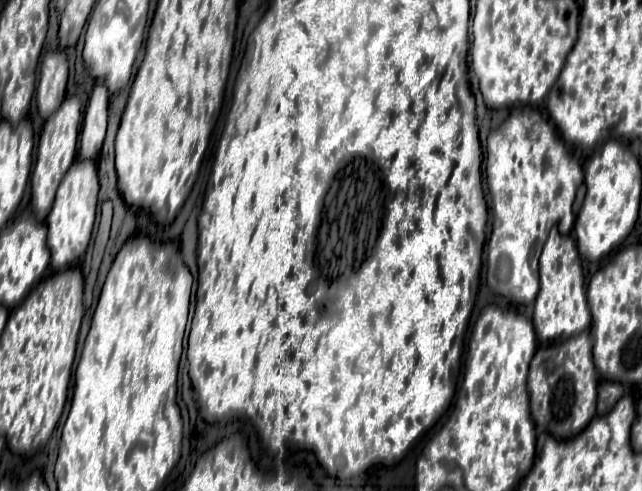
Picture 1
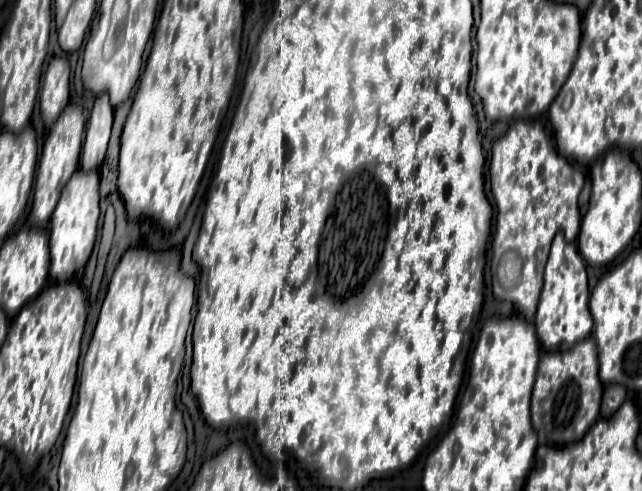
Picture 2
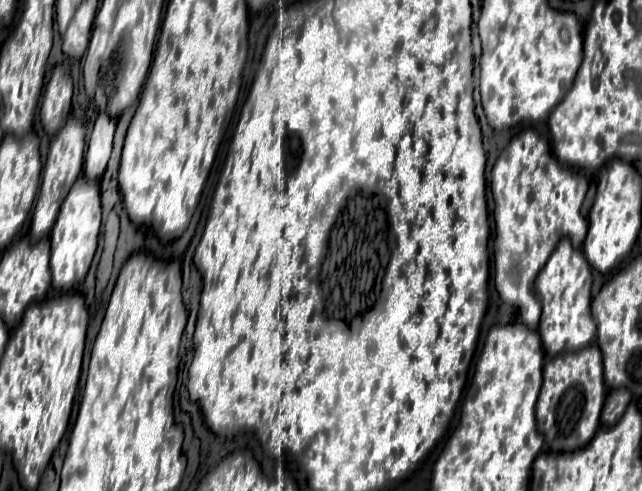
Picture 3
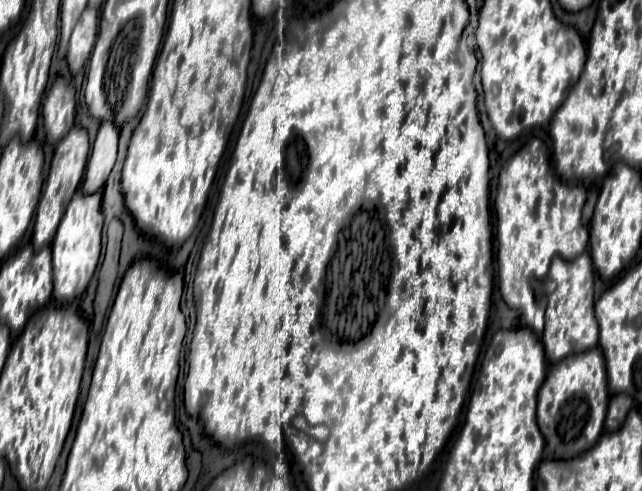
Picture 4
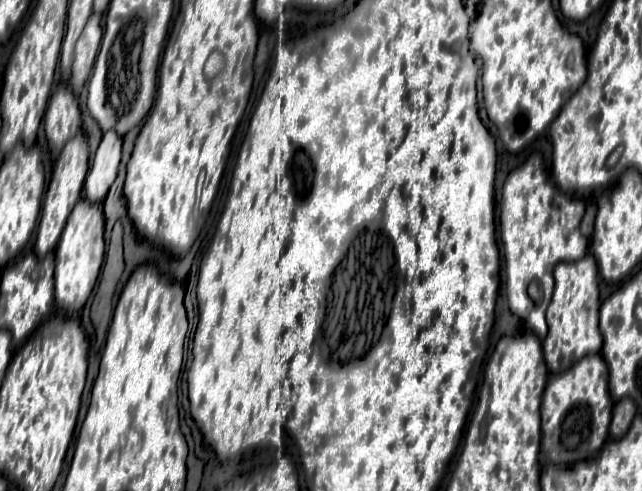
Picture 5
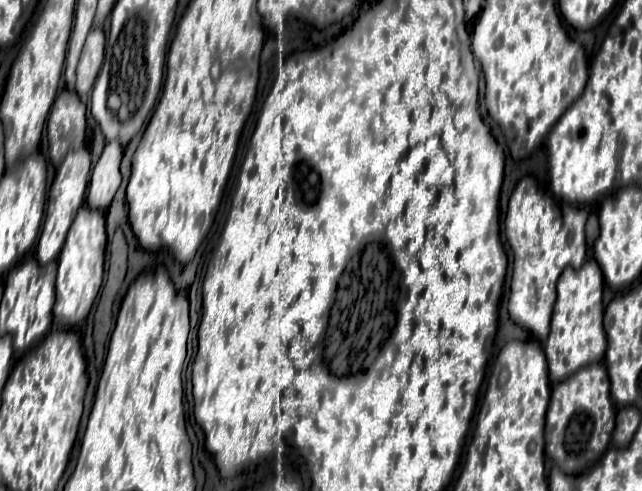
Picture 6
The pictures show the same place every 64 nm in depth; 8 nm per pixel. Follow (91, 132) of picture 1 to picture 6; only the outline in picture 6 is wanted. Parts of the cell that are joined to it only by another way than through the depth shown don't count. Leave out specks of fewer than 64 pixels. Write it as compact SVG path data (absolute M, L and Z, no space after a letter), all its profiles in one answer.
M112 140L112 144L106 142L90 176L90 186L86 196L90 208L106 210L108 204L112 202L112 196L120 186L120 170L118 170L120 160L122 160L120 144L116 144L116 140Z

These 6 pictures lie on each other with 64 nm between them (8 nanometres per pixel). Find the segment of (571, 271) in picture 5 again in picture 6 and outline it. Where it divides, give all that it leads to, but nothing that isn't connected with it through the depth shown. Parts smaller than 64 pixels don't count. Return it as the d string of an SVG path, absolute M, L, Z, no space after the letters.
M586 260L578 270L564 268L556 286L556 294L550 336L544 346L552 382L564 380L590 362L602 362L606 352L606 334L602 328L602 270L596 260Z

